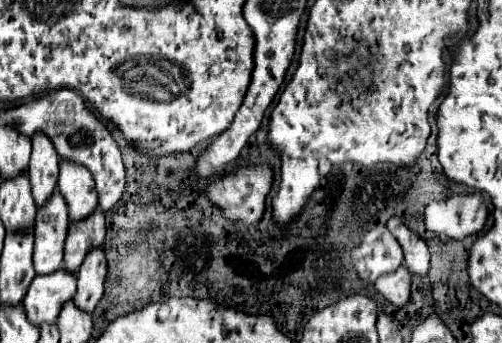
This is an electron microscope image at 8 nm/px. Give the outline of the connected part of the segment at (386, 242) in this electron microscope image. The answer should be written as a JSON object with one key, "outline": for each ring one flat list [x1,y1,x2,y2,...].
{"outline":[[374,225,362,239,360,247,356,247,352,251,352,263,358,271,358,275,366,281,376,281,380,275,388,273,388,271,396,271,396,267,400,267,404,263,404,255,402,255,402,247,396,241,396,237,388,231,386,225]]}

